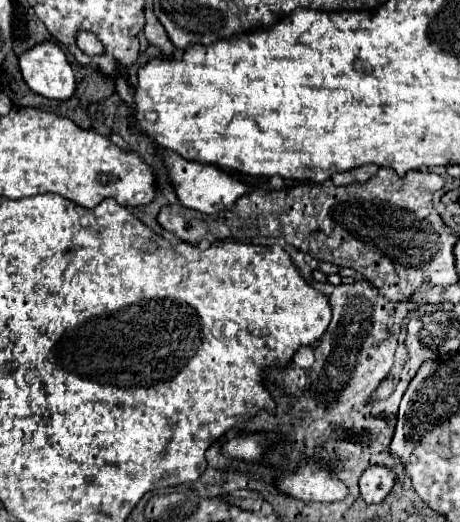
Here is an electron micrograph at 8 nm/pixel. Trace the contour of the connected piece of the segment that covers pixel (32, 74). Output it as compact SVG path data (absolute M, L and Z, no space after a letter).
M43 42L19 56L27 86L45 98L69 100L75 92L75 74L65 52L55 42Z

